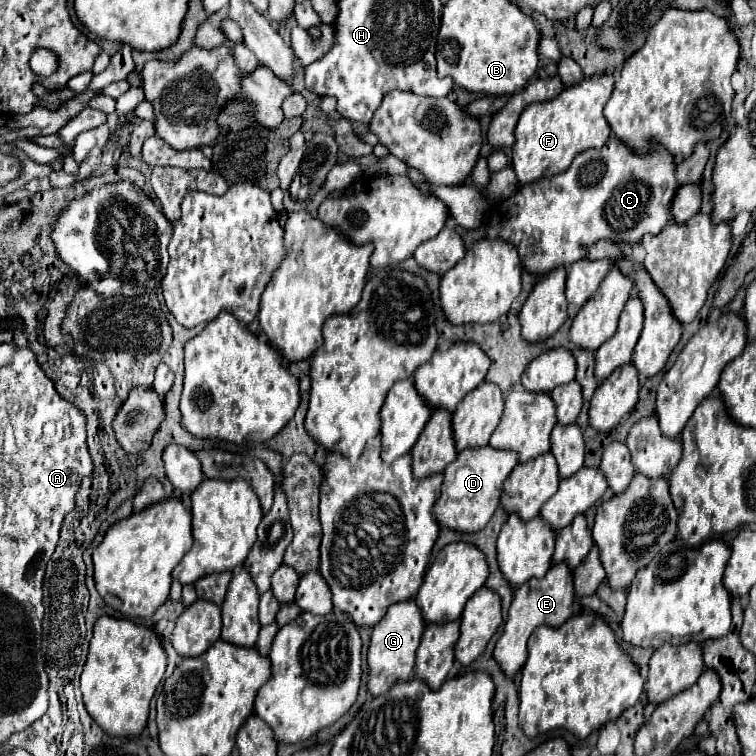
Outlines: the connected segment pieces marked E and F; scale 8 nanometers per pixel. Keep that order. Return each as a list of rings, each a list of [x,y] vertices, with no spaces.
[[[553,563],[549,573],[541,577],[541,581],[527,581],[525,585],[519,585],[513,595],[511,611],[503,629],[503,635],[499,637],[495,645],[493,657],[501,665],[501,669],[507,675],[515,675],[527,659],[527,641],[537,625],[549,625],[559,627],[573,615],[573,601],[575,601],[575,589],[573,589],[573,575],[571,569],[565,563]]]
[[[593,75],[577,85],[565,87],[555,99],[529,105],[515,127],[513,169],[521,185],[529,185],[541,177],[565,171],[573,157],[585,149],[599,149],[611,137],[611,127],[603,117],[603,107],[613,91],[613,75]]]

